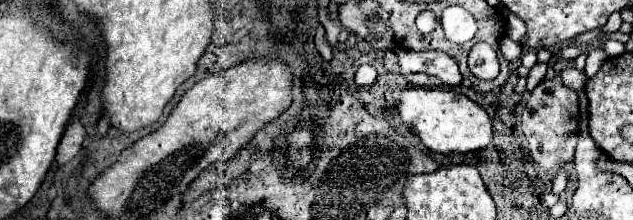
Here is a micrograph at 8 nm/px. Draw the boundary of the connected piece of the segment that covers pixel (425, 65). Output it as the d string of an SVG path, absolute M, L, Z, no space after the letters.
M399 49L399 67L403 73L427 73L439 77L445 85L459 85L463 75L459 73L457 61L443 51L413 51Z

